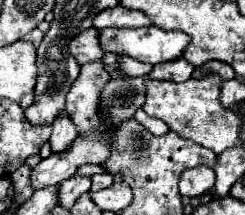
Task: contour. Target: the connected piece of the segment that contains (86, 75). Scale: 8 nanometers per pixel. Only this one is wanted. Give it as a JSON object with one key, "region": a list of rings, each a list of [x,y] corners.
{"region":[[[101,61],[85,63],[81,65],[79,77],[73,81],[73,87],[69,89],[65,111],[69,113],[69,119],[75,123],[81,137],[99,131],[99,127],[103,125],[99,99],[109,79],[111,77]]]}

